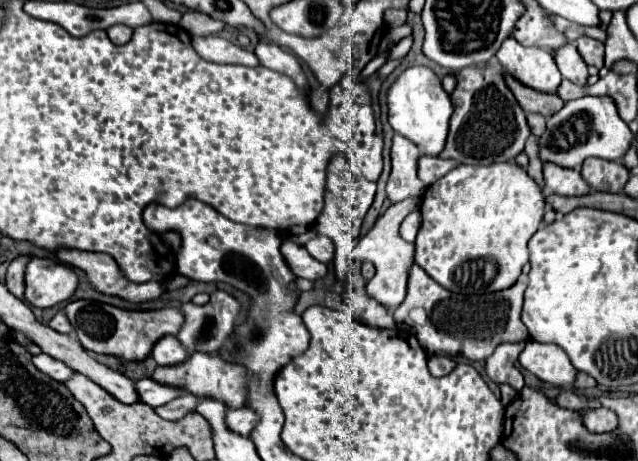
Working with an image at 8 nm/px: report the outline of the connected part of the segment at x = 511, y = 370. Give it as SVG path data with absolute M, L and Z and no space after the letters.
M525 340L517 344L499 344L497 350L491 354L485 370L495 384L507 383L517 392L522 390L525 385L524 377L515 367L515 362L523 352L523 346L525 346Z

